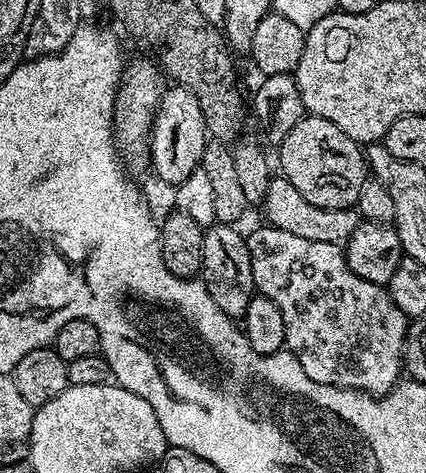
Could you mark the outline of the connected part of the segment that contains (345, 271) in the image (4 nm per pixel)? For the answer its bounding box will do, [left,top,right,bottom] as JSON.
[246,228,410,395]

